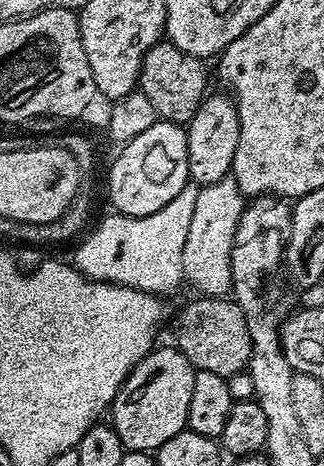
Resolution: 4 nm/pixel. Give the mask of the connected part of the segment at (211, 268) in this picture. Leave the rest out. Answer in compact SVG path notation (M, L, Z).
M230 175L198 191L198 203L194 203L194 216L190 219L190 231L186 234L186 247L182 251L183 280L187 284L189 281L197 289L197 294L222 298L231 294L230 255L234 247L234 231L242 219L245 204L244 194Z

